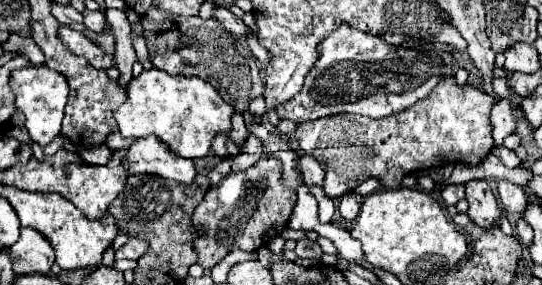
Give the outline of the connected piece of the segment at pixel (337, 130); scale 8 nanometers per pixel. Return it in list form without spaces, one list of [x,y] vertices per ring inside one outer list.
[[[443,79],[435,91],[425,101],[415,103],[411,111],[401,111],[399,115],[391,115],[387,119],[367,119],[361,115],[329,115],[317,121],[299,123],[295,131],[295,139],[299,143],[299,149],[303,149],[307,155],[317,155],[319,165],[325,171],[325,193],[331,197],[341,197],[349,189],[361,185],[369,177],[377,177],[385,189],[399,187],[401,179],[407,173],[431,169],[431,167],[443,167],[449,163],[467,163],[467,165],[479,165],[495,147],[495,141],[491,137],[491,111],[493,97],[487,95],[481,89],[475,89],[471,85],[459,87],[455,79]]]

